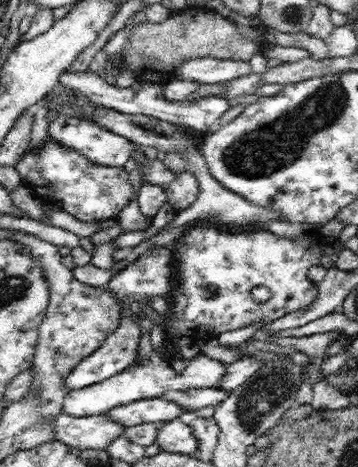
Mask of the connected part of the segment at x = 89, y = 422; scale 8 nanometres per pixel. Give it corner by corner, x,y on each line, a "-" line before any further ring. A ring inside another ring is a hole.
62,411
55,418
54,427
57,441
81,450
106,450
126,431
124,425
115,422
109,414
77,417
64,414

